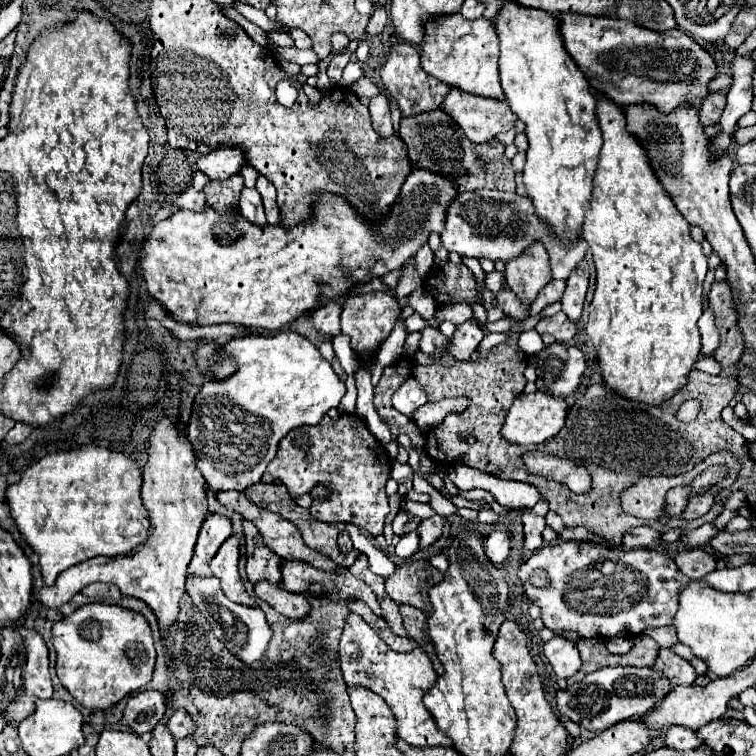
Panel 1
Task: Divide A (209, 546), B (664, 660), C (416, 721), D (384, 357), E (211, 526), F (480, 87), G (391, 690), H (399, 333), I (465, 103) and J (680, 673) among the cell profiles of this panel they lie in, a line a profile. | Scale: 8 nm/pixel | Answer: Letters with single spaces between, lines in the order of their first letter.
A E
B J
C G
D H
F
I

